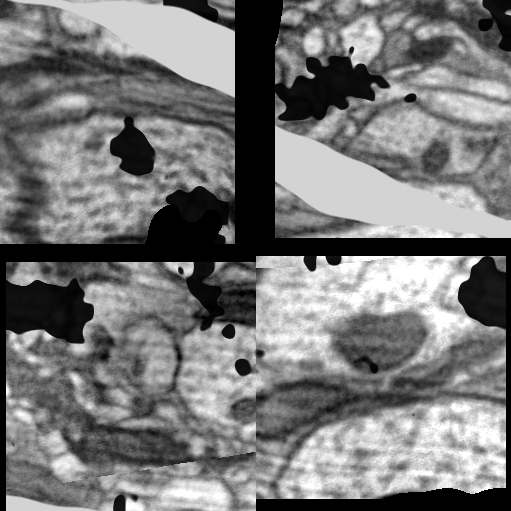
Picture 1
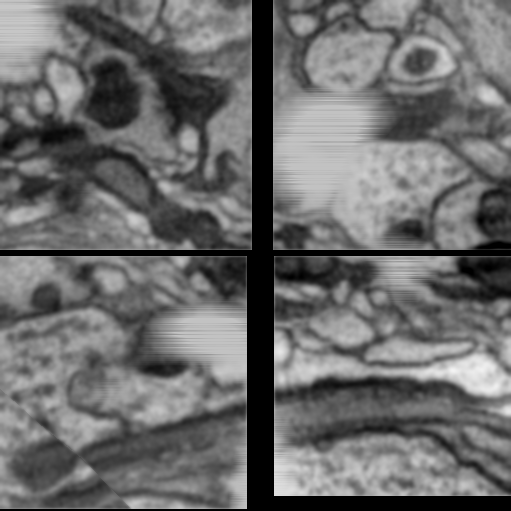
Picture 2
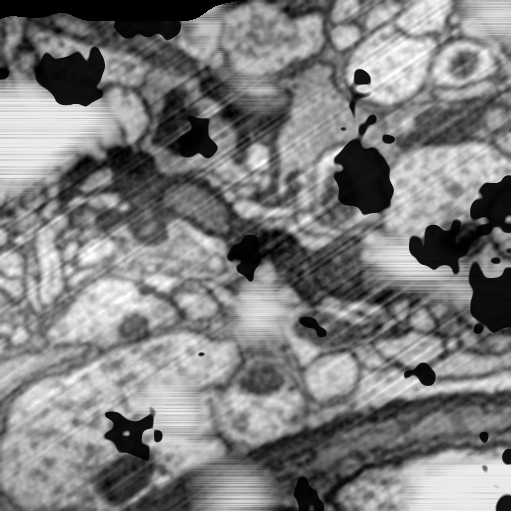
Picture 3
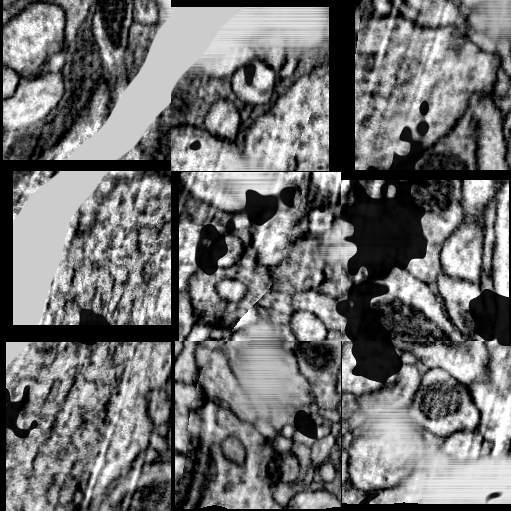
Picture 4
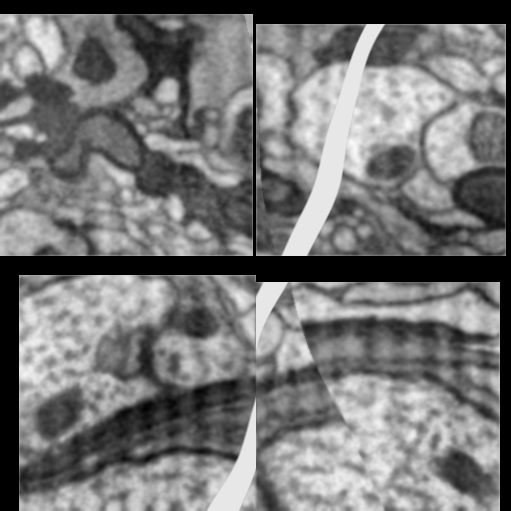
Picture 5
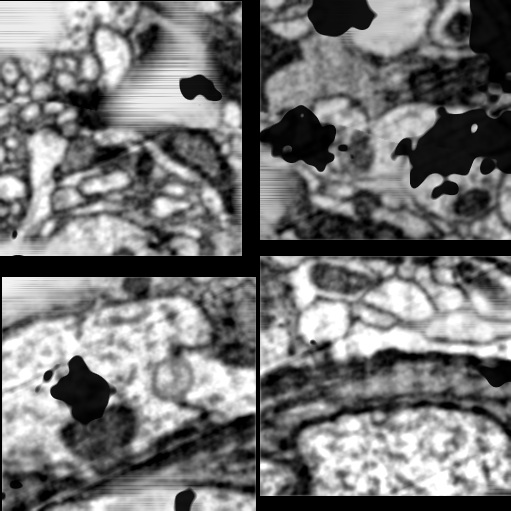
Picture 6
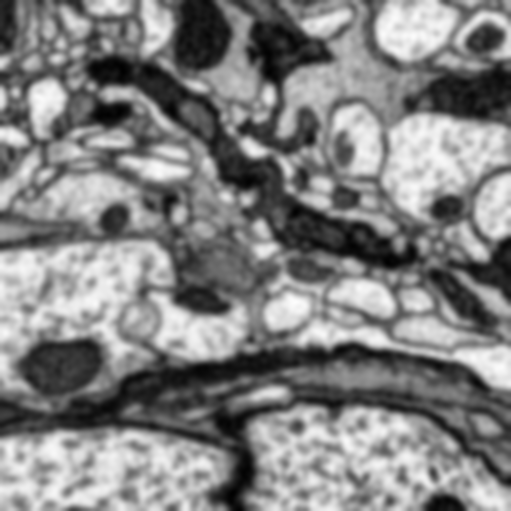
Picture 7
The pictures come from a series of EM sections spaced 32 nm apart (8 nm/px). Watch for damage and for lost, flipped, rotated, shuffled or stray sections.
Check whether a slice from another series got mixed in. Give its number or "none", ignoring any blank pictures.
4

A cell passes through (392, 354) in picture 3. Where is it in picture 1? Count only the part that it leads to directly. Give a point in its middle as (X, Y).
(203, 493)

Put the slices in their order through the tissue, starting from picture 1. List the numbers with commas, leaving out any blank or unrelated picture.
1, 7, 6, 2, 3, 5

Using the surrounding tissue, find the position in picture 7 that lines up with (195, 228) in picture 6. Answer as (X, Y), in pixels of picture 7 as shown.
(188, 194)

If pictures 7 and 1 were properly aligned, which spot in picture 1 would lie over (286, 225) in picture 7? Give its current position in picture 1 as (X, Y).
(82, 438)

